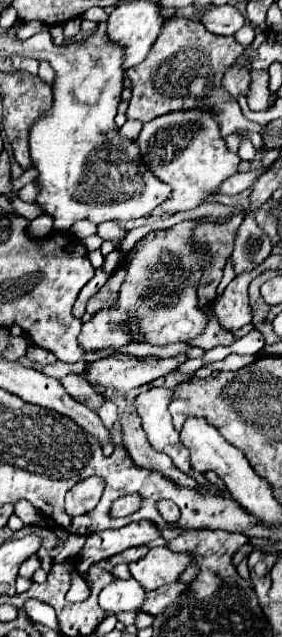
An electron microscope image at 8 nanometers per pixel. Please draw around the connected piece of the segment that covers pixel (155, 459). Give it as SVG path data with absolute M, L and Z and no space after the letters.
M132 411L132 413L124 413L122 415L122 425L124 425L124 445L132 457L132 461L138 467L144 467L152 473L160 473L166 479L172 479L172 483L178 483L178 487L188 487L188 489L196 489L198 491L198 483L182 473L164 453L158 453L152 449L152 445L148 443L142 427L140 427L140 417Z

